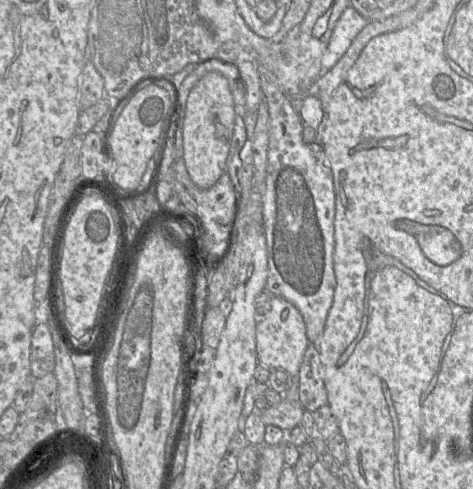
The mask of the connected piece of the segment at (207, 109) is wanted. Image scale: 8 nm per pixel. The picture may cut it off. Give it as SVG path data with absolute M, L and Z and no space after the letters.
M215 71L204 75L188 95L182 129L185 166L197 187L209 189L226 173L235 117L234 100L227 79Z

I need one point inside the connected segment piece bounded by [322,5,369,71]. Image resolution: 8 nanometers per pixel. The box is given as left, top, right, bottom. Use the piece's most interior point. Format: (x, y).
(351, 22)

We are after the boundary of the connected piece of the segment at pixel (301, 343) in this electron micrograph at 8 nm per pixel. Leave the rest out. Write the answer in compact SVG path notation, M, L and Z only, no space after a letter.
M274 296L271 307L256 326L258 364L268 369L282 368L291 376L298 376L304 353L309 345L306 326L298 309L287 300Z

